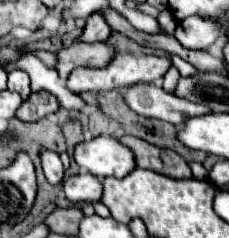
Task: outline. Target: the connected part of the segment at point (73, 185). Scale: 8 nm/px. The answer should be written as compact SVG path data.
M79 173L63 183L63 193L71 203L91 203L91 199L101 199L101 181L89 173Z

